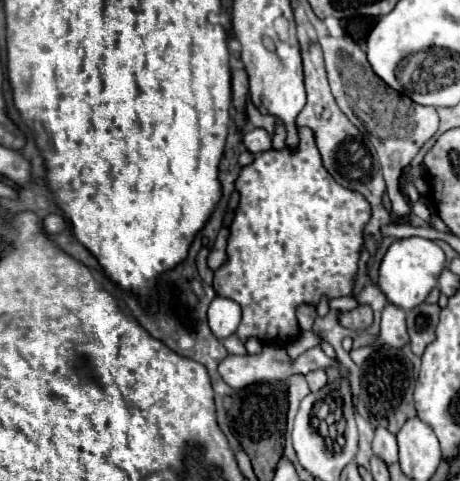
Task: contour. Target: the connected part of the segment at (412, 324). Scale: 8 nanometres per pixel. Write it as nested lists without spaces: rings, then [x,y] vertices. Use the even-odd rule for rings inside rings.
[[[419,304],[407,312],[407,332],[415,356],[421,356],[423,350],[435,340],[439,312],[441,308],[437,304]]]

